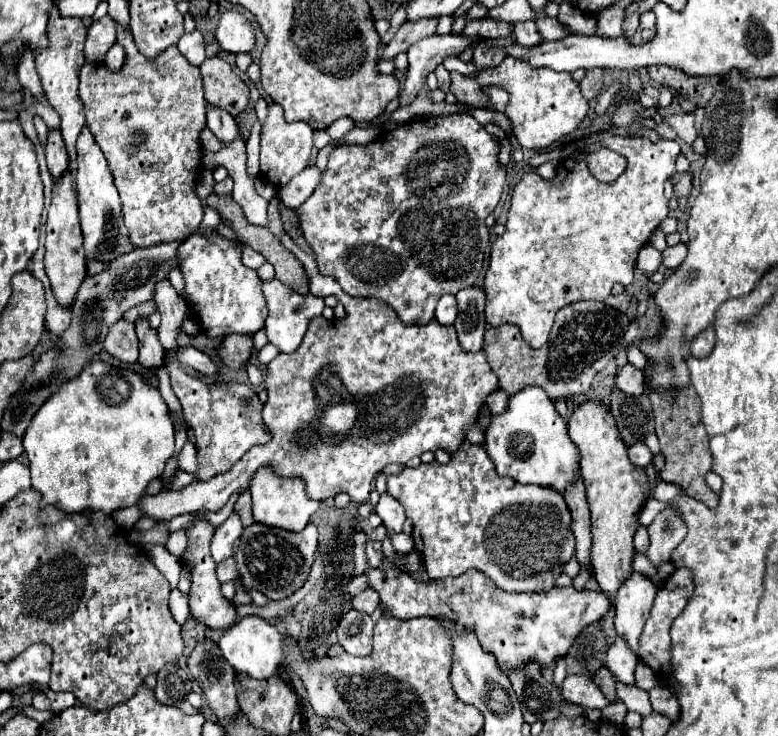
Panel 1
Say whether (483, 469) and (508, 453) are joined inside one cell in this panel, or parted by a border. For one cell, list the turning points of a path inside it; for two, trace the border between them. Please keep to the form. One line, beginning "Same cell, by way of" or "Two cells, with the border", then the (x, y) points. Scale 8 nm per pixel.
Two cells, with the border (482, 445), (487, 455), (495, 464), (496, 472), (501, 477), (514, 479), (522, 484), (553, 487), (553, 489), (564, 494)

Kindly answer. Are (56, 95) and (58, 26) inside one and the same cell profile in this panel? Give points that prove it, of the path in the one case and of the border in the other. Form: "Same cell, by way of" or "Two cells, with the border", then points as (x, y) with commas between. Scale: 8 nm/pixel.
Same cell, by way of (58, 77)

